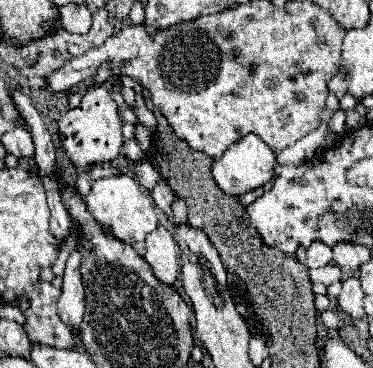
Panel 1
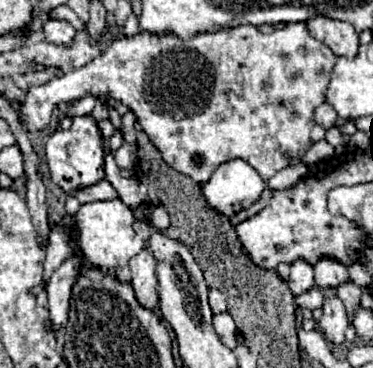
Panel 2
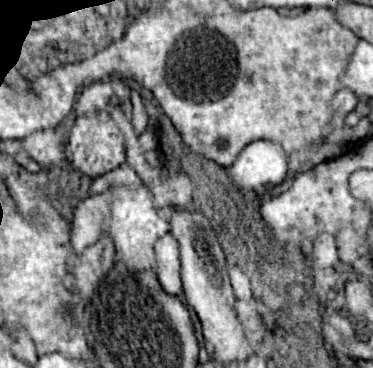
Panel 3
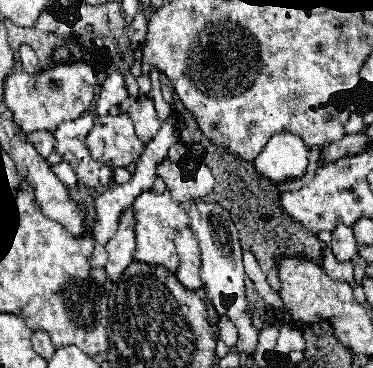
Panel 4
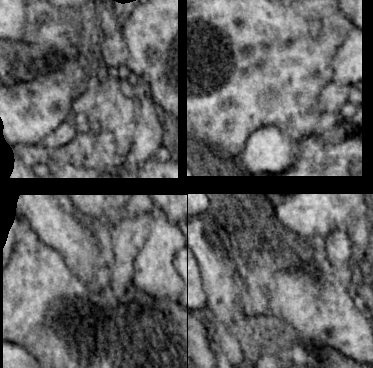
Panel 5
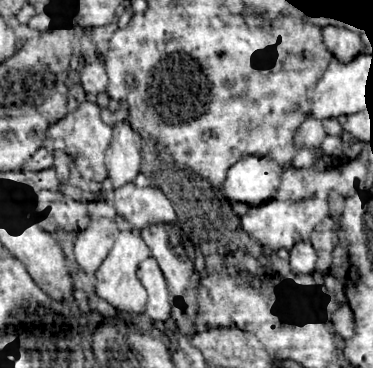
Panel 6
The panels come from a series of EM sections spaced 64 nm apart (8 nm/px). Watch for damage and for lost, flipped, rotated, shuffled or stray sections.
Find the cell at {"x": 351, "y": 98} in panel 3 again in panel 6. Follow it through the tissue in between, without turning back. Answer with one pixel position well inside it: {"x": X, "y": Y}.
{"x": 310, "y": 136}

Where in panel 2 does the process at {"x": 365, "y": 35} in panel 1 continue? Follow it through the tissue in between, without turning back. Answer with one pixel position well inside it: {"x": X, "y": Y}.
{"x": 360, "y": 87}

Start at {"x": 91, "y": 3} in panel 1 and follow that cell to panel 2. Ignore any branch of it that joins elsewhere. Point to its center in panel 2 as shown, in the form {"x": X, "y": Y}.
{"x": 80, "y": 3}

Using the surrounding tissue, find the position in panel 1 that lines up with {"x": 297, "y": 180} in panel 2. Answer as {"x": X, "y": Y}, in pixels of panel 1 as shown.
{"x": 311, "y": 154}

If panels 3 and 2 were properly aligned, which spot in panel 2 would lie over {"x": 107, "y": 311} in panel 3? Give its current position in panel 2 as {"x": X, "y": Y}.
{"x": 83, "y": 328}

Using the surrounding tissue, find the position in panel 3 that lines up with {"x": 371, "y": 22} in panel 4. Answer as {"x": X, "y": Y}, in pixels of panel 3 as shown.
{"x": 349, "y": 25}

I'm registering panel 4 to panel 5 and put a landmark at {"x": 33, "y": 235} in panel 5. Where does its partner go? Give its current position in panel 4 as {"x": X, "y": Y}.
{"x": 37, "y": 208}

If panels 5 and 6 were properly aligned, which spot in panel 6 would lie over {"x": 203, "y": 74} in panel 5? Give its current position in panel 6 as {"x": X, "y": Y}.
{"x": 183, "y": 104}

